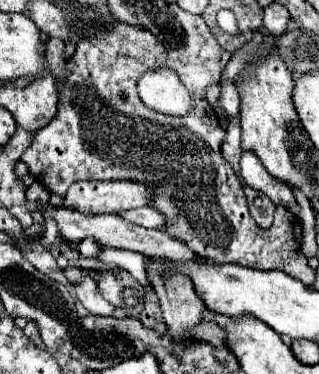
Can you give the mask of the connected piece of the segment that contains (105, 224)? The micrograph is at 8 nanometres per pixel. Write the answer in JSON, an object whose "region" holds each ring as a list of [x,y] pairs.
{"region":[[[43,207],[41,209],[51,215],[57,225],[59,231],[63,233],[65,239],[69,241],[83,241],[87,237],[95,239],[99,245],[103,247],[121,247],[121,249],[131,249],[131,251],[139,251],[145,257],[157,257],[157,259],[167,259],[167,261],[175,261],[175,263],[187,263],[187,261],[205,261],[203,257],[199,257],[197,253],[193,253],[183,241],[175,241],[169,233],[165,231],[155,231],[155,229],[143,229],[127,219],[121,219],[117,215],[99,215],[99,217],[83,217],[79,213],[69,213],[69,209],[55,209],[55,207]]]}

